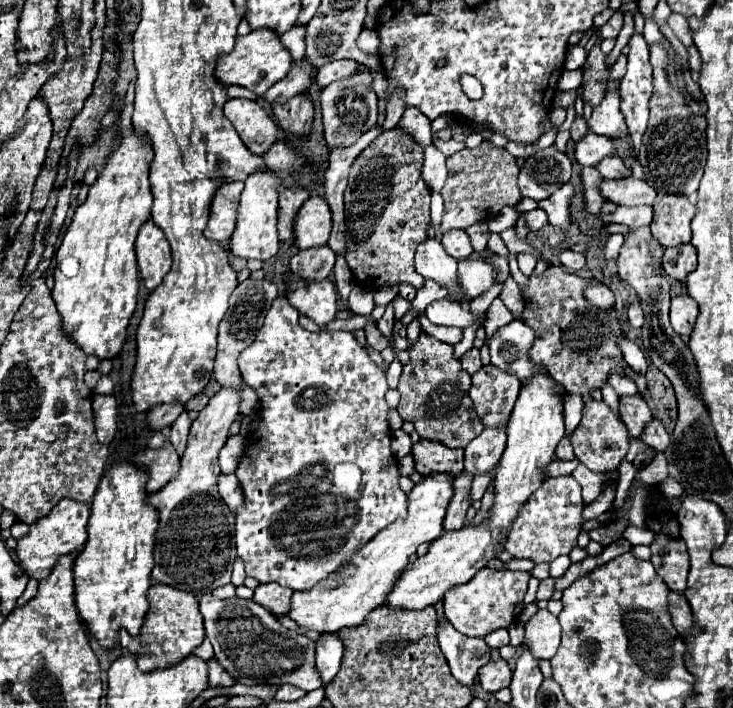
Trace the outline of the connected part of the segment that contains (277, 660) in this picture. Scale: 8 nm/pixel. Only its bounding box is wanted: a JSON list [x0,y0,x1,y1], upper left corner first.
[199,594,323,692]

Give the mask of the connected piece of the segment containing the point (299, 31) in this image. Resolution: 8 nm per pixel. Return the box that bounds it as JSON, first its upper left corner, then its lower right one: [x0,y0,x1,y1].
[281,26,305,66]

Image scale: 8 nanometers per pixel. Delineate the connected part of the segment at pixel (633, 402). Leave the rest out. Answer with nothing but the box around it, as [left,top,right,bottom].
[619,394,653,438]

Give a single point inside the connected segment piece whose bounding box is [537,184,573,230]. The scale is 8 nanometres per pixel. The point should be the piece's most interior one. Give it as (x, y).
(557, 205)

